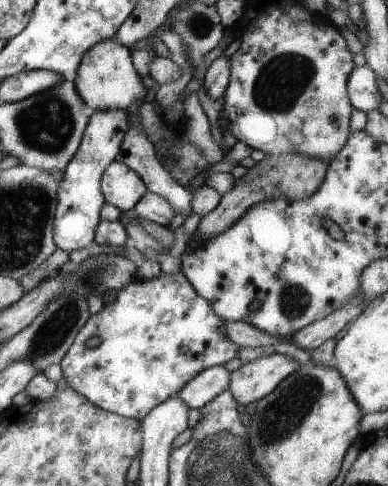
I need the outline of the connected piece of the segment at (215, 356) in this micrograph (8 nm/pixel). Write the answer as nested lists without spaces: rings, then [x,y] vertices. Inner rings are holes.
[[[181,271],[175,274],[160,272],[154,279],[146,281],[138,280],[135,275],[128,285],[117,291],[113,303],[103,305],[94,315],[88,316],[86,323],[60,360],[60,367],[67,385],[97,408],[140,421],[159,403],[176,396],[184,385],[203,369],[223,365],[234,358],[244,363],[268,354],[285,355],[299,364],[313,363],[308,350],[296,347],[287,340],[257,348],[238,347],[226,335],[223,321],[214,315],[208,302],[192,289]],[[90,337],[99,337],[100,344],[88,348],[86,341]]]

